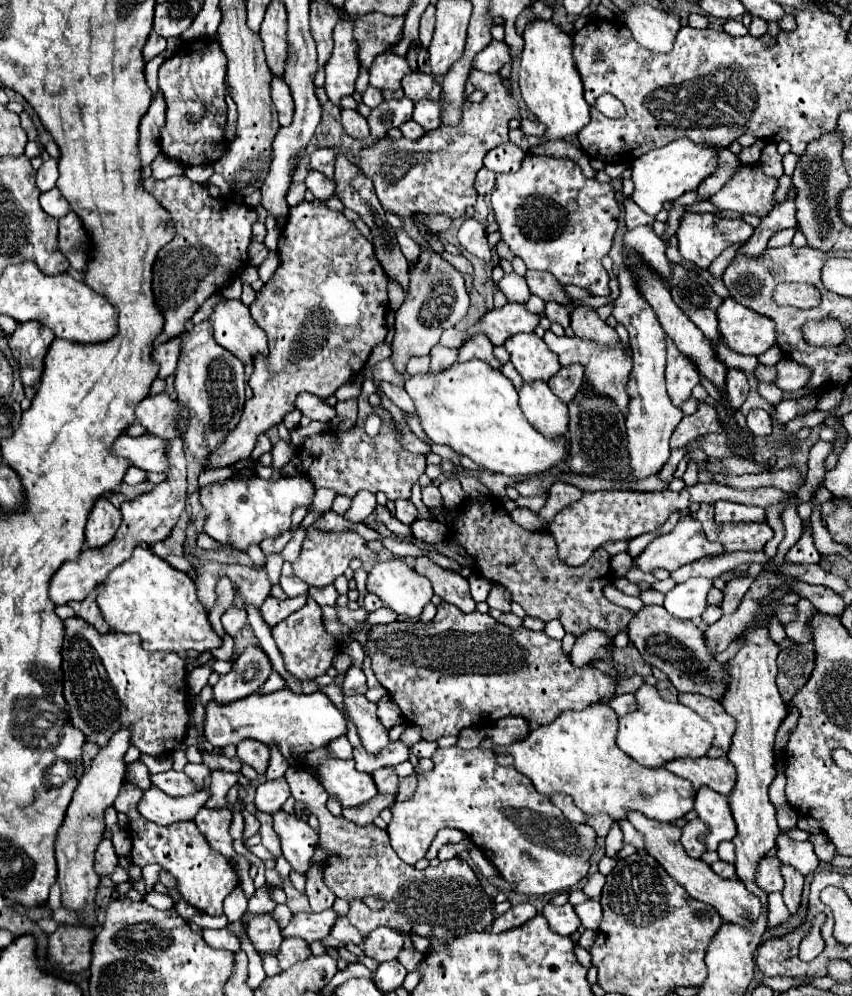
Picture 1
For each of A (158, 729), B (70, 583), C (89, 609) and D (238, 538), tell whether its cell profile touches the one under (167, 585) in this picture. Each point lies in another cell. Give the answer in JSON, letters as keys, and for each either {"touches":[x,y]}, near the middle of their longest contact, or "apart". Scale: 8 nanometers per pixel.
{"A":{"touches":[143,646]},"B":{"touches":[121,563]},"C":{"touches":[101,612]},"D":"apart"}

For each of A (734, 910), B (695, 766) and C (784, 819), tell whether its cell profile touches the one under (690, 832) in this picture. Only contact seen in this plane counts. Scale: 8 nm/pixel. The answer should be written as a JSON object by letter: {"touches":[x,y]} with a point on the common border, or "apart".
{"A":{"touches":[684,849]},"B":"apart","C":"apart"}

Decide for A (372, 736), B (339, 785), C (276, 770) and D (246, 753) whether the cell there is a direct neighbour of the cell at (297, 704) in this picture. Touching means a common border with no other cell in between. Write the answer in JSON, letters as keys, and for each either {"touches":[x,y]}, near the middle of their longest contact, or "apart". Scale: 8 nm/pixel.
{"A":{"touches":[345,714]},"B":{"touches":[309,752]},"C":{"touches":[281,753]},"D":{"touches":[253,739]}}

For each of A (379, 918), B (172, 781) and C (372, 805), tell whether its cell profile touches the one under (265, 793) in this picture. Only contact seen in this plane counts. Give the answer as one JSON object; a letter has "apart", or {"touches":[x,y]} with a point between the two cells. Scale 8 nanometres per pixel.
{"A":{"touches":[288,784]},"B":"apart","C":"apart"}

